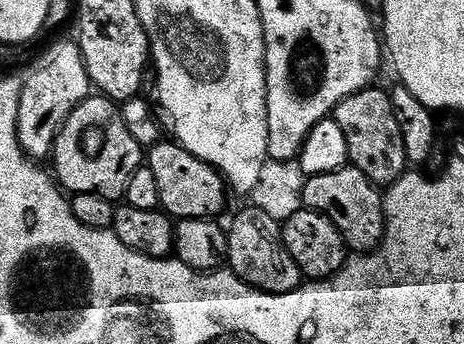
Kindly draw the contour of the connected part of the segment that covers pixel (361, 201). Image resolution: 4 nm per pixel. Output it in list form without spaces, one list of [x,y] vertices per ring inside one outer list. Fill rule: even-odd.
[[[348,165],[329,173],[306,176],[303,181],[302,206],[308,211],[329,217],[329,221],[333,221],[333,225],[341,233],[344,244],[352,252],[366,253],[378,247],[383,238],[385,220],[380,188],[356,167]]]

